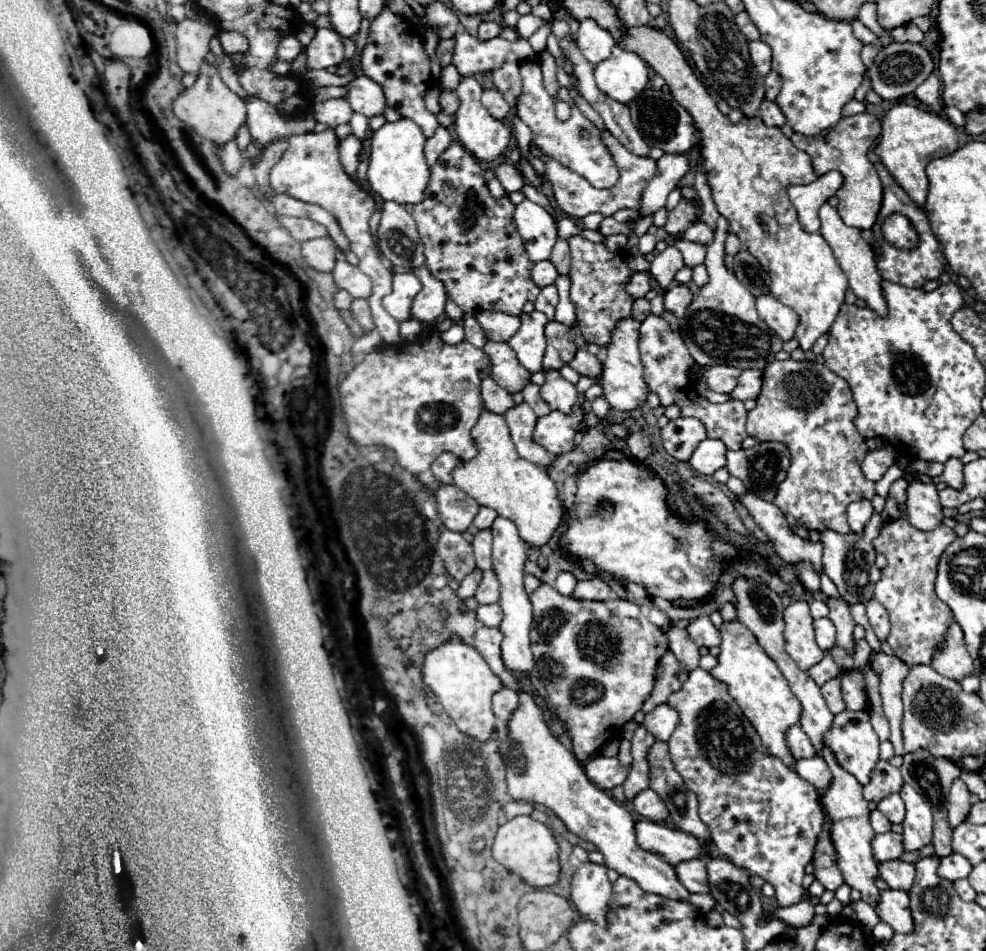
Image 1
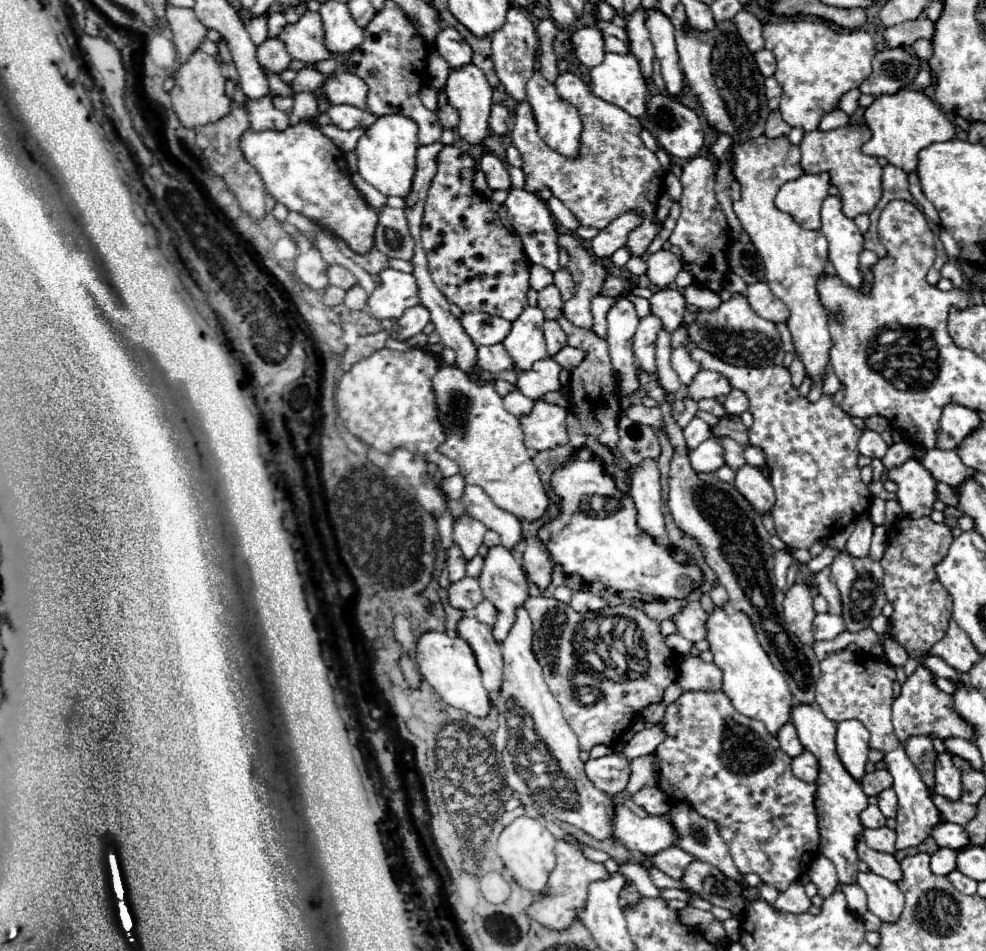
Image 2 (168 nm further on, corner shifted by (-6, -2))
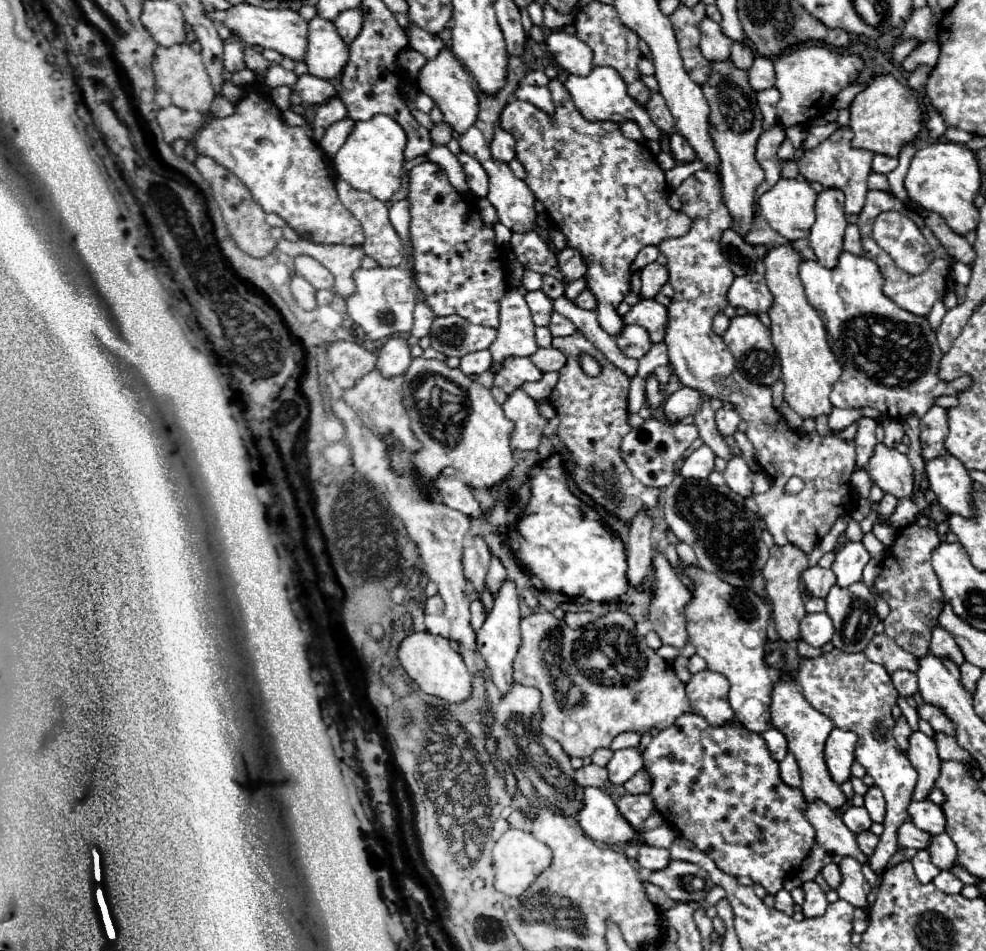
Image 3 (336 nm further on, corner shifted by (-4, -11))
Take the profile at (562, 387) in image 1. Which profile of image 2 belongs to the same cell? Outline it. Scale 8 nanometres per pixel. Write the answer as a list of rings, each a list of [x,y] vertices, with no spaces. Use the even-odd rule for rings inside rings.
[[[543,358],[537,360],[531,370],[517,374],[517,382],[515,382],[515,390],[525,394],[531,400],[539,400],[543,398],[543,394],[559,390],[559,364],[555,364],[553,358]]]

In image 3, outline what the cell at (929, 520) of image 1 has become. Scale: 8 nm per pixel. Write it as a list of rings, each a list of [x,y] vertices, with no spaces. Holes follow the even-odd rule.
[[[883,443],[875,447],[875,455],[869,461],[869,475],[873,483],[897,499],[911,499],[915,493],[913,467],[907,455],[901,455],[897,449],[889,449]]]

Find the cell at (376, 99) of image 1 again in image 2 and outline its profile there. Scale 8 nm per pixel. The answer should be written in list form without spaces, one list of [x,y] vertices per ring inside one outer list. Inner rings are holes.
[[[335,72],[335,76],[325,78],[319,90],[331,104],[351,104],[365,110],[367,84],[363,84],[363,80],[351,72]]]

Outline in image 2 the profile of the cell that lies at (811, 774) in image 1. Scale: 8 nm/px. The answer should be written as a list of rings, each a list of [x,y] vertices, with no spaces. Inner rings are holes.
[[[803,750],[799,756],[795,756],[791,760],[791,768],[793,768],[793,774],[805,782],[815,782],[815,776],[817,776],[817,760],[815,756],[811,756],[811,752]]]

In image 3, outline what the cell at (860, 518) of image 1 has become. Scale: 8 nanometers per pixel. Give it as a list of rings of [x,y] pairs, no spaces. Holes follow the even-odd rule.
[[[849,541],[847,545],[843,545],[831,567],[833,573],[837,575],[837,585],[849,587],[851,583],[857,583],[863,575],[865,565],[869,563],[869,559],[871,559],[871,555],[861,541],[857,541],[857,543]]]

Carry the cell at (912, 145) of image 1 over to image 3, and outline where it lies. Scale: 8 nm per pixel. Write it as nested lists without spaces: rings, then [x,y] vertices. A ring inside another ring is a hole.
[[[891,75],[875,77],[867,83],[865,91],[859,93],[851,103],[851,131],[853,131],[853,147],[865,149],[871,153],[887,155],[897,159],[901,149],[919,139],[919,133],[925,125],[925,111],[913,91],[903,87]]]

